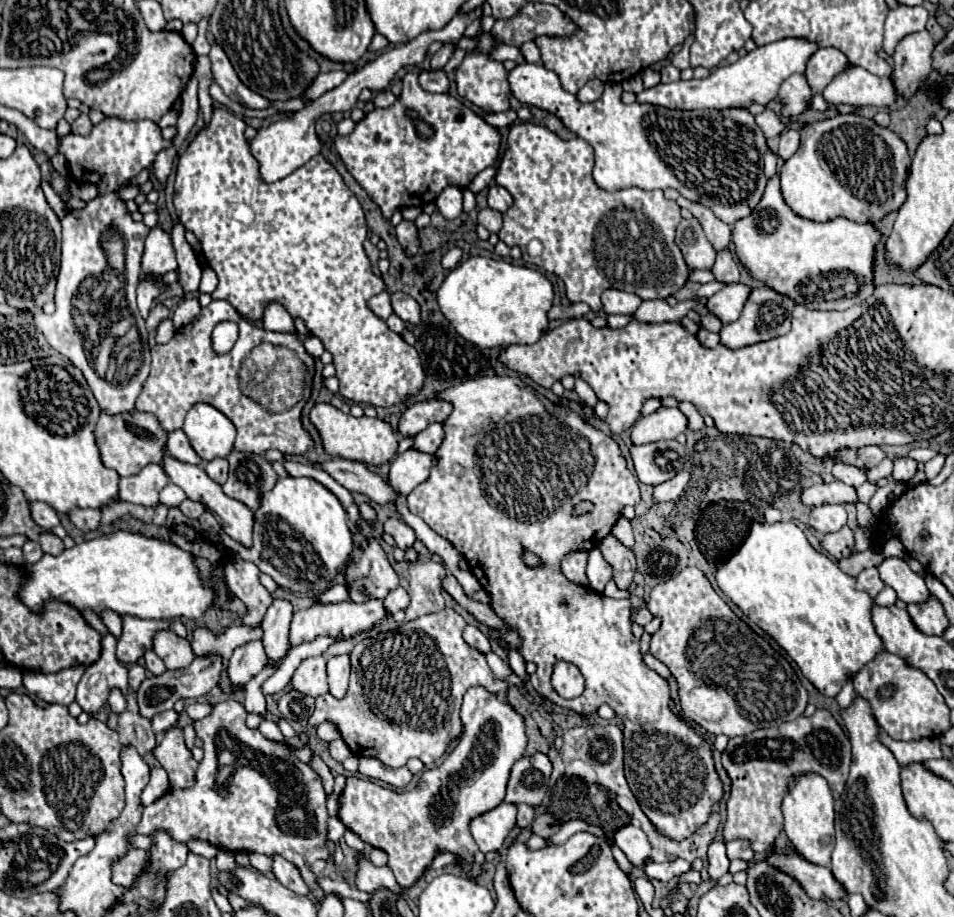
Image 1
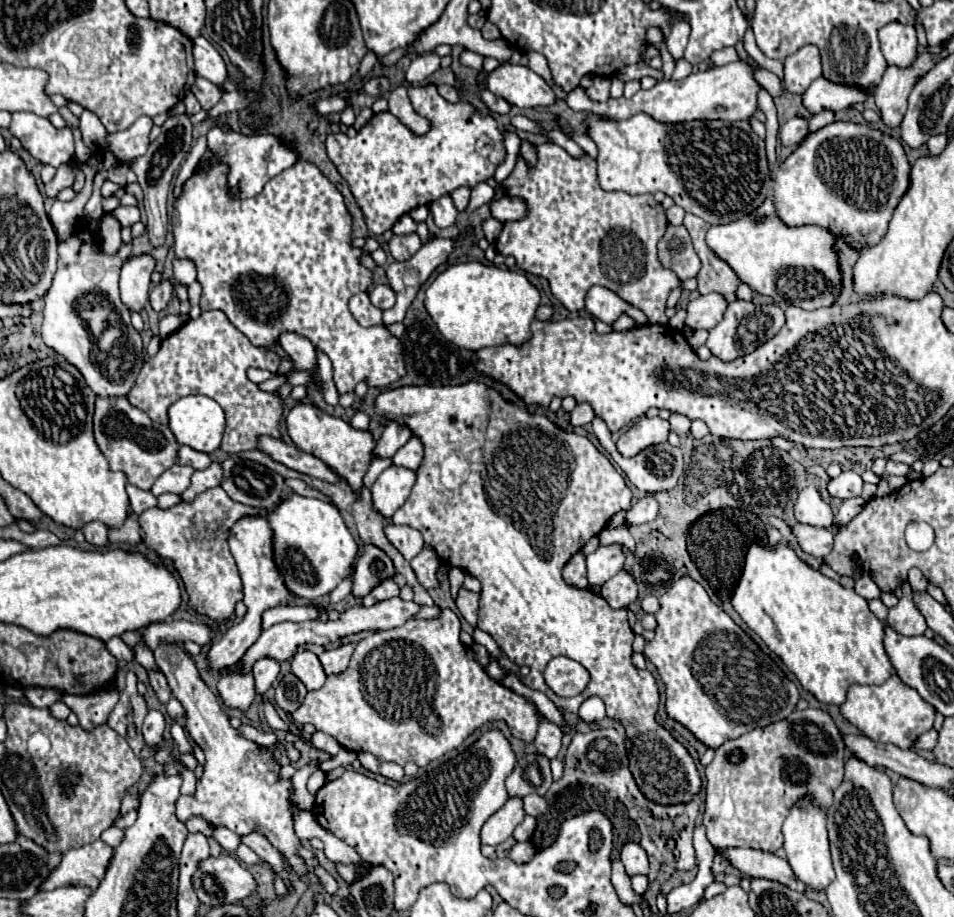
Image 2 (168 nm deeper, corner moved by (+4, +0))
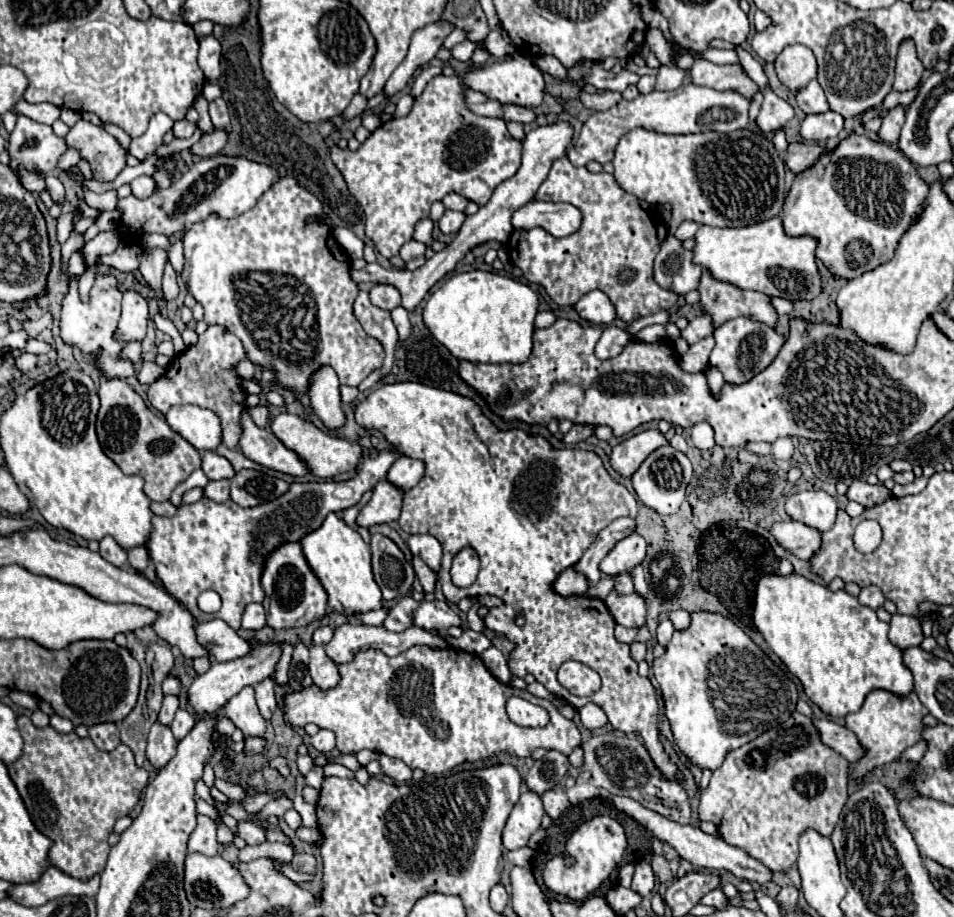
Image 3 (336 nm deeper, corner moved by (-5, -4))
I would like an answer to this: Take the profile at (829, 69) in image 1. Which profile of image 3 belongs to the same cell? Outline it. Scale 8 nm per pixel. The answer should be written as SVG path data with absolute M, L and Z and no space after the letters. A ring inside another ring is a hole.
M802 44L786 46L786 50L782 50L782 54L774 60L774 68L780 82L790 90L800 90L816 78L816 58L812 50Z

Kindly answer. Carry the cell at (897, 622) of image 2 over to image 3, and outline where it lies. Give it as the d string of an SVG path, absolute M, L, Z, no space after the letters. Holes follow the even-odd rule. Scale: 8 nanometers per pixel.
M904 614L892 616L892 620L890 620L890 642L892 644L906 650L910 646L920 646L922 640L924 640L922 626L916 618L904 616Z

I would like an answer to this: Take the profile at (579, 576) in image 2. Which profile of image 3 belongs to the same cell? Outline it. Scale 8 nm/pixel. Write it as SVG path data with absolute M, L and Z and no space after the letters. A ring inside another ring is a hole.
M566 568L554 582L554 590L560 596L580 596L586 592L586 588L588 588L586 578L574 568Z

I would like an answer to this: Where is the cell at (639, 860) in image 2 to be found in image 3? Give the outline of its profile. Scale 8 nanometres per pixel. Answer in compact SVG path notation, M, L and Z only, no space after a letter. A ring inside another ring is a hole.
M638 862L636 864L636 874L634 874L634 880L632 880L632 890L638 892L642 898L646 898L654 888L654 872L650 868L648 862Z

